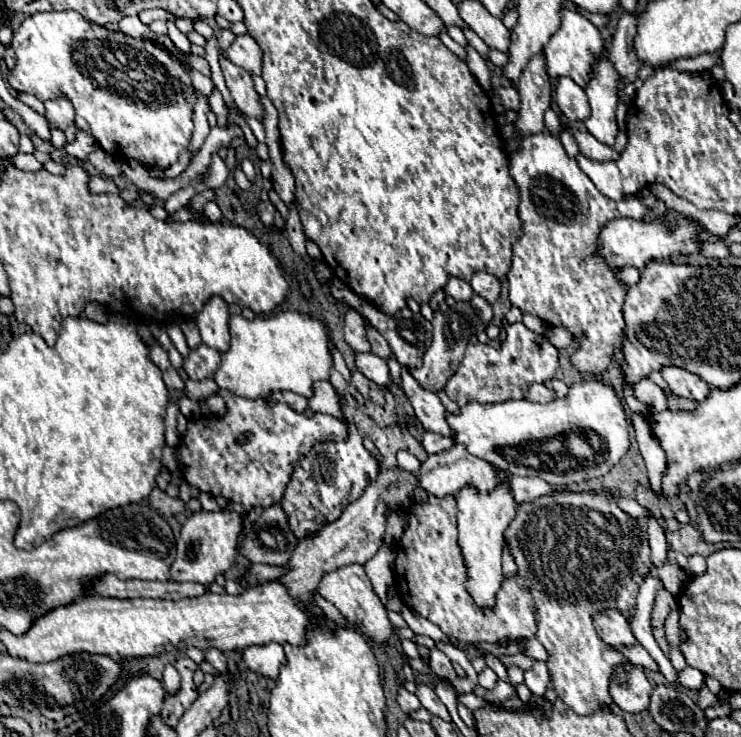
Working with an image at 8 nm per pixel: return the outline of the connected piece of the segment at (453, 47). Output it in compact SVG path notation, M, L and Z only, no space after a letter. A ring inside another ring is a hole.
M441 33L439 39L458 57L466 61L466 52L464 47L456 43L447 33Z

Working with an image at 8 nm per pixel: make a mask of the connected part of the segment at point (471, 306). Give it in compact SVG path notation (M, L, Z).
M474 295L470 303L456 303L456 307L448 309L446 313L436 311L434 319L432 319L432 325L434 325L432 347L424 353L422 367L420 369L408 369L408 373L412 373L412 377L416 377L416 381L422 385L422 389L428 389L432 393L444 391L446 381L460 367L460 361L464 357L470 335L478 335L480 331L484 331L486 325L490 323L490 319L492 319L492 307L480 295Z

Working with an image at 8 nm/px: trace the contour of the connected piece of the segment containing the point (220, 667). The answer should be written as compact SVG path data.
M208 649L208 651L206 651L206 661L208 661L218 673L226 673L226 671L228 671L228 667L226 667L226 657L224 657L224 653L218 651L218 649Z

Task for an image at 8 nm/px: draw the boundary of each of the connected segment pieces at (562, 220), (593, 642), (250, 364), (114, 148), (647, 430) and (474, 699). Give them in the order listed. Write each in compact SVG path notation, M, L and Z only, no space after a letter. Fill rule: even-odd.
M536 133L524 137L516 157L510 157L510 175L514 177L520 189L520 219L522 219L522 237L514 243L512 269L508 273L508 299L522 313L540 317L546 325L564 327L572 337L580 339L576 351L570 357L570 363L580 373L596 375L610 367L612 357L620 351L624 339L624 317L622 305L626 297L626 285L620 281L620 269L608 269L604 257L596 253L596 237L600 229L618 217L642 219L646 207L636 197L624 197L612 201L604 197L590 177L578 167L578 163L564 153L564 147L558 137L550 133Z
M556 489L550 495L522 503L520 509L516 509L516 519L512 525L508 525L504 537L512 547L518 567L516 573L528 589L532 605L536 605L536 639L548 651L548 689L552 689L556 697L578 715L588 715L600 707L610 707L614 703L610 697L614 671L628 671L632 665L620 651L600 639L592 625L592 617L600 611L616 609L626 617L626 621L632 621L638 587L642 585L644 577L650 575L648 533L636 517L630 517L616 505L616 495L610 491Z
M286 311L276 317L256 317L254 321L244 319L242 315L230 315L230 349L222 353L222 365L214 375L214 381L220 389L228 389L246 399L260 399L276 391L294 391L304 397L312 397L314 381L328 381L332 367L332 345L330 333L324 321L304 315L298 311Z
M52 11L26 17L12 37L12 49L16 51L16 67L8 73L8 83L16 91L36 95L40 101L64 95L76 109L76 129L92 135L106 153L130 157L148 167L170 167L190 147L194 131L192 107L196 103L192 79L164 47L128 37L104 25L92 25L92 21L80 17L76 11ZM102 79L128 79L128 87L124 87L128 93L104 87Z
M632 415L632 425L634 425L634 431L636 431L638 447L642 451L642 457L646 461L646 467L648 467L650 487L654 491L658 491L660 489L662 473L666 471L666 455L664 455L664 449L652 437L652 427L650 427L650 421L648 419L644 419L640 415Z
M473 693L458 695L457 702L467 706L472 711L484 707L486 703L496 705L494 702L487 701Z

